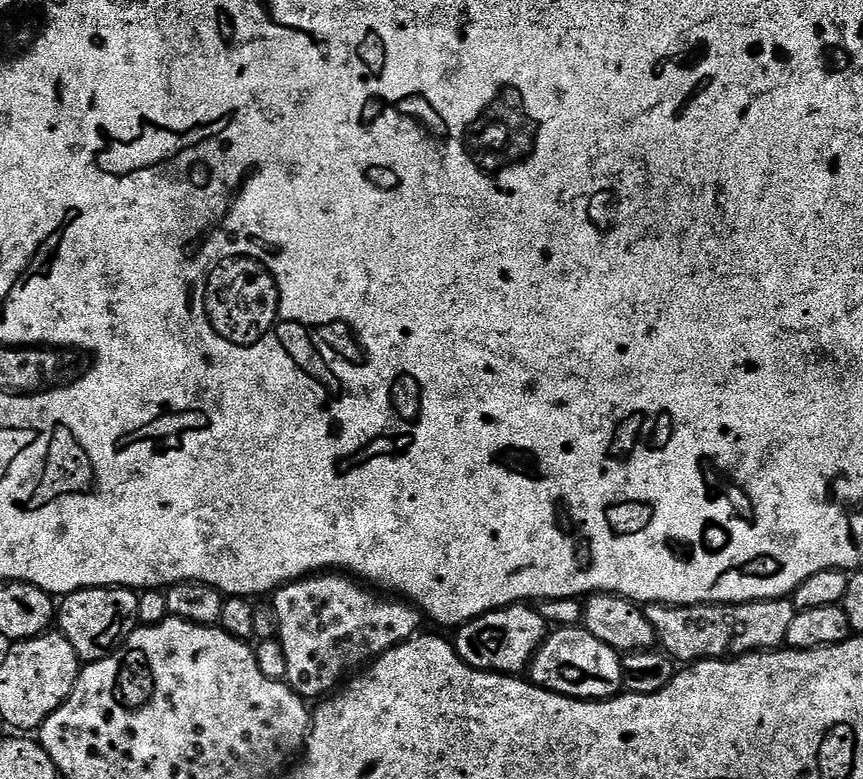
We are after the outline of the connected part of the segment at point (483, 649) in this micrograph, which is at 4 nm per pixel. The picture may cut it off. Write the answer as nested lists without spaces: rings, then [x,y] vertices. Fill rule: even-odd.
[[[519,603],[478,616],[467,624],[459,625],[455,632],[455,650],[470,667],[483,672],[520,674],[523,668],[525,671],[531,665],[533,656],[549,635],[550,628],[535,607]]]

